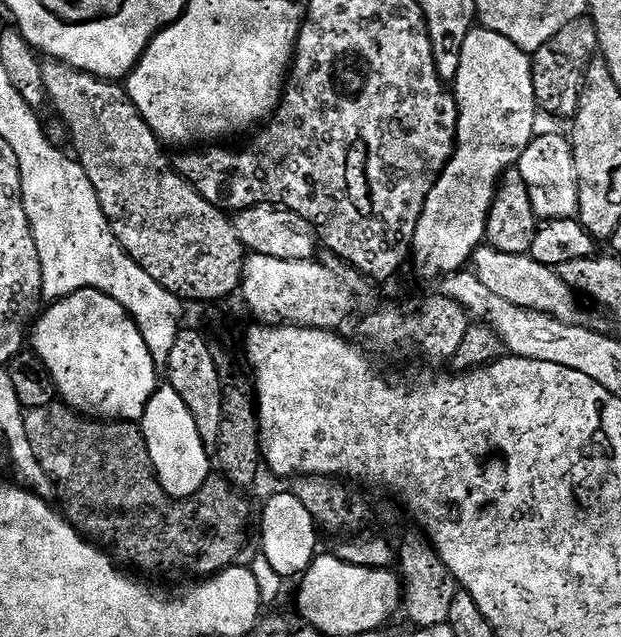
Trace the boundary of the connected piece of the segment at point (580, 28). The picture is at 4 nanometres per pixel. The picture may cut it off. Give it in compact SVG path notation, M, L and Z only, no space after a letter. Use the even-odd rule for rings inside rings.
M584 16L567 23L559 35L547 39L547 43L543 43L543 47L532 54L535 99L542 114L576 118L585 72L589 70L589 63L597 52L597 28L588 16Z

